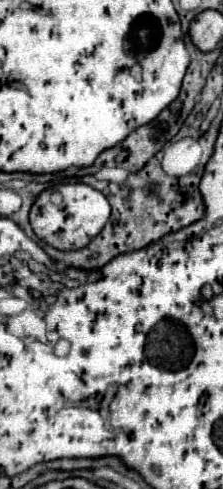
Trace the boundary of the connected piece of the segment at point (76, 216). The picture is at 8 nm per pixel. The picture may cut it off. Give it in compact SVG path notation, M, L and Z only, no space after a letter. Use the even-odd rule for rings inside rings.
M83 183L57 185L43 191L33 203L31 227L35 235L47 245L61 251L73 251L73 249L83 249L95 235L99 235L109 215L111 215L111 205L101 191Z

